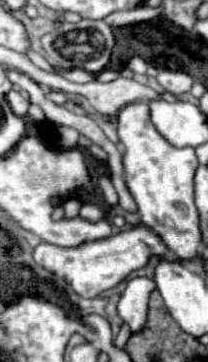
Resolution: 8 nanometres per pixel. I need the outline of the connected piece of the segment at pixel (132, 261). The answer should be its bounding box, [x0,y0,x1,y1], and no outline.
[33,224,169,298]

